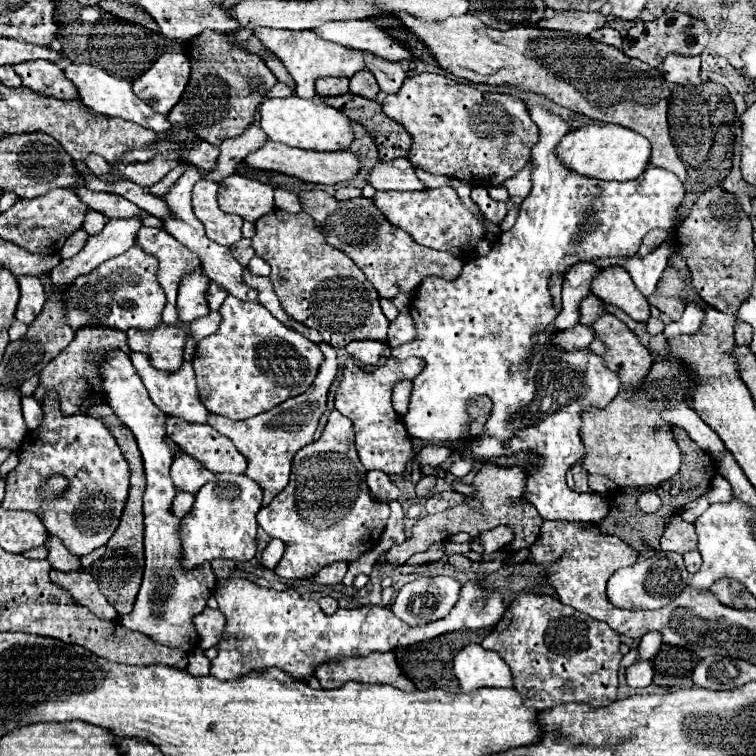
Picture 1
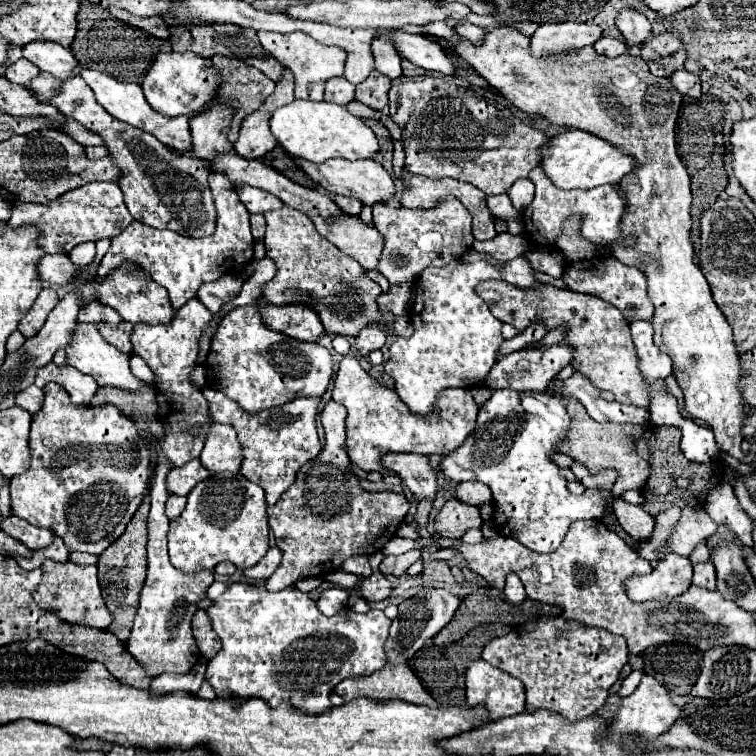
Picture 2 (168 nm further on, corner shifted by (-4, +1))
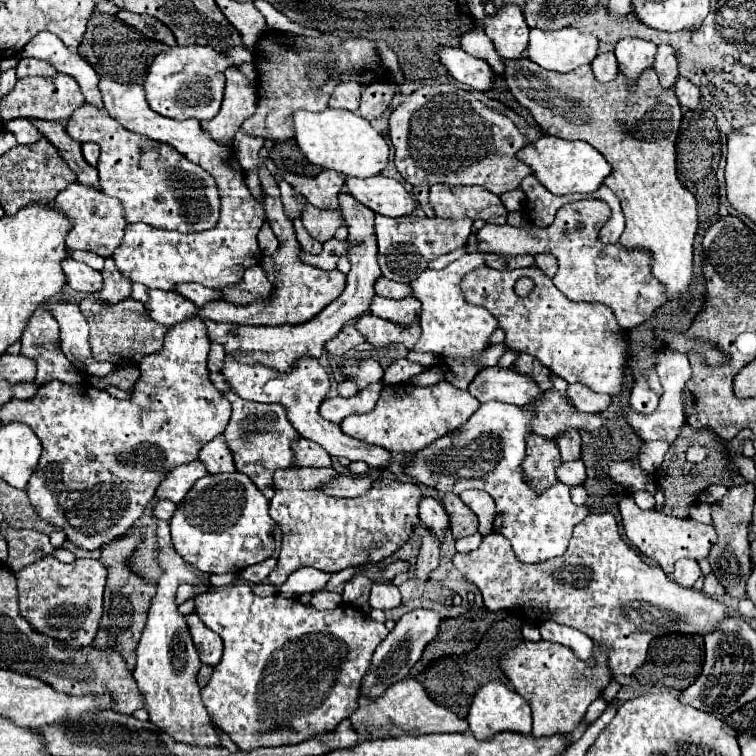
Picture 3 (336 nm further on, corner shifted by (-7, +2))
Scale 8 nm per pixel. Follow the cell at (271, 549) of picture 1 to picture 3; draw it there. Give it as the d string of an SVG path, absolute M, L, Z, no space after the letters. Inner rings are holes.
M269 557L269 559L265 559L265 561L261 561L261 563L255 563L255 565L247 567L247 569L243 569L243 571L239 573L239 577L243 577L243 579L245 579L247 583L251 583L251 585L263 583L263 581L269 577L269 573L275 569L275 565L277 565L277 559L275 559L275 557Z

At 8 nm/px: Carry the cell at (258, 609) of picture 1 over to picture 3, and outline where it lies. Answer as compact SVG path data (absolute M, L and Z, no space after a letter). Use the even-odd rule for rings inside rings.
M247 583L227 585L197 595L195 613L223 639L225 645L221 663L213 667L207 687L201 689L203 705L211 721L227 733L241 751L301 743L309 737L329 733L343 719L349 719L357 709L359 681L369 669L371 655L389 635L383 623L373 621L369 613L363 613L353 605L345 605L345 609L337 607L331 613L317 611L311 605L303 605L297 599L287 599L281 595L257 597L251 593ZM283 733L289 733L291 741L281 741L285 739L281 737Z

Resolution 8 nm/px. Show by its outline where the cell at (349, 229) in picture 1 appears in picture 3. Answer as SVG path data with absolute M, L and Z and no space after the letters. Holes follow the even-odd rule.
M307 203L307 209L303 213L303 225L307 229L307 233L317 239L319 243L325 243L333 237L335 227L341 227L343 215L339 211L331 211L331 209L315 209L313 205Z

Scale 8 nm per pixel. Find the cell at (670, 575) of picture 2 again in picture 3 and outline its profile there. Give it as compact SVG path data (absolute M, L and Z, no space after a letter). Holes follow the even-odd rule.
M679 559L673 571L673 581L677 581L681 587L693 587L693 583L701 577L699 563L695 559Z

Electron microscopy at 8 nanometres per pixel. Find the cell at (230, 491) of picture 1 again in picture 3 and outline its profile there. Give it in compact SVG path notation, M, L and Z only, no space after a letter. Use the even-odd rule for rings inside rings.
M239 471L201 477L177 505L169 525L173 549L191 567L209 575L241 573L241 569L269 559L275 551L275 521L269 517L269 501Z

